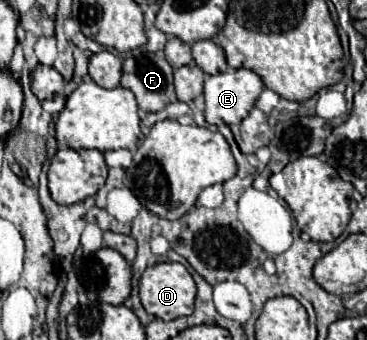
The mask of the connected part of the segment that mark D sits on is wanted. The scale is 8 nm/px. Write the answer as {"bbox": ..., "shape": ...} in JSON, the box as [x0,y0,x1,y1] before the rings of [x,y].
{"bbox":[139,263,197,321],"shape":[[[155,263],[143,271],[141,281],[139,281],[139,297],[141,297],[145,311],[163,321],[191,315],[195,293],[197,293],[195,281],[181,263]]]}

